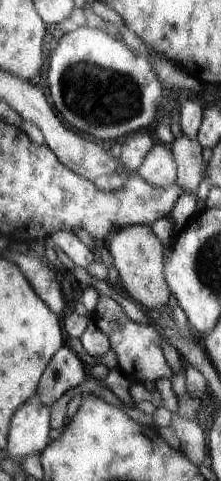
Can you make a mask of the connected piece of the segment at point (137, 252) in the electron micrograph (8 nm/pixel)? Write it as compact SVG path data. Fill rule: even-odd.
M135 224L116 232L110 241L109 250L114 256L116 267L120 273L121 284L127 291L148 309L159 311L174 304L172 287L166 276L165 247L163 240L147 224Z

